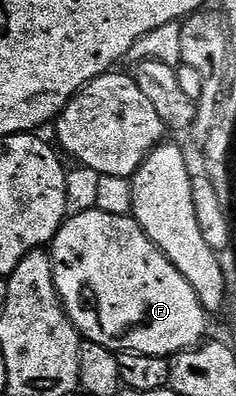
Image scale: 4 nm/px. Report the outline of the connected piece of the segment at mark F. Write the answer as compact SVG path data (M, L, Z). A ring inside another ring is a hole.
M95 207L88 212L69 215L51 242L50 255L54 270L54 286L58 290L60 301L70 318L70 322L80 332L84 340L98 342L98 346L106 346L117 354L137 352L138 354L154 354L155 356L171 358L177 352L185 352L187 348L195 348L205 339L204 331L208 328L209 313L202 306L198 294L194 294L194 288L190 286L190 282L186 282L186 278L182 274L178 274L178 270L172 265L170 258L166 258L166 254L162 254L162 250L158 246L154 246L154 242L144 233L142 226L132 216L106 214Z

